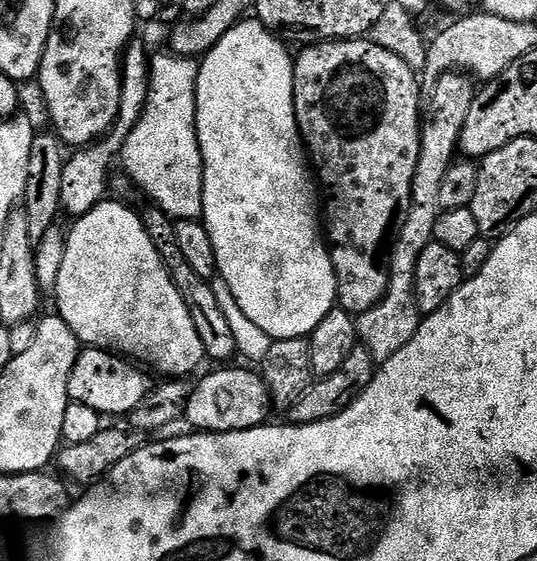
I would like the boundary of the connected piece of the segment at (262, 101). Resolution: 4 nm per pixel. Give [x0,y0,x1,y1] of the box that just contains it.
[196,19,337,341]

